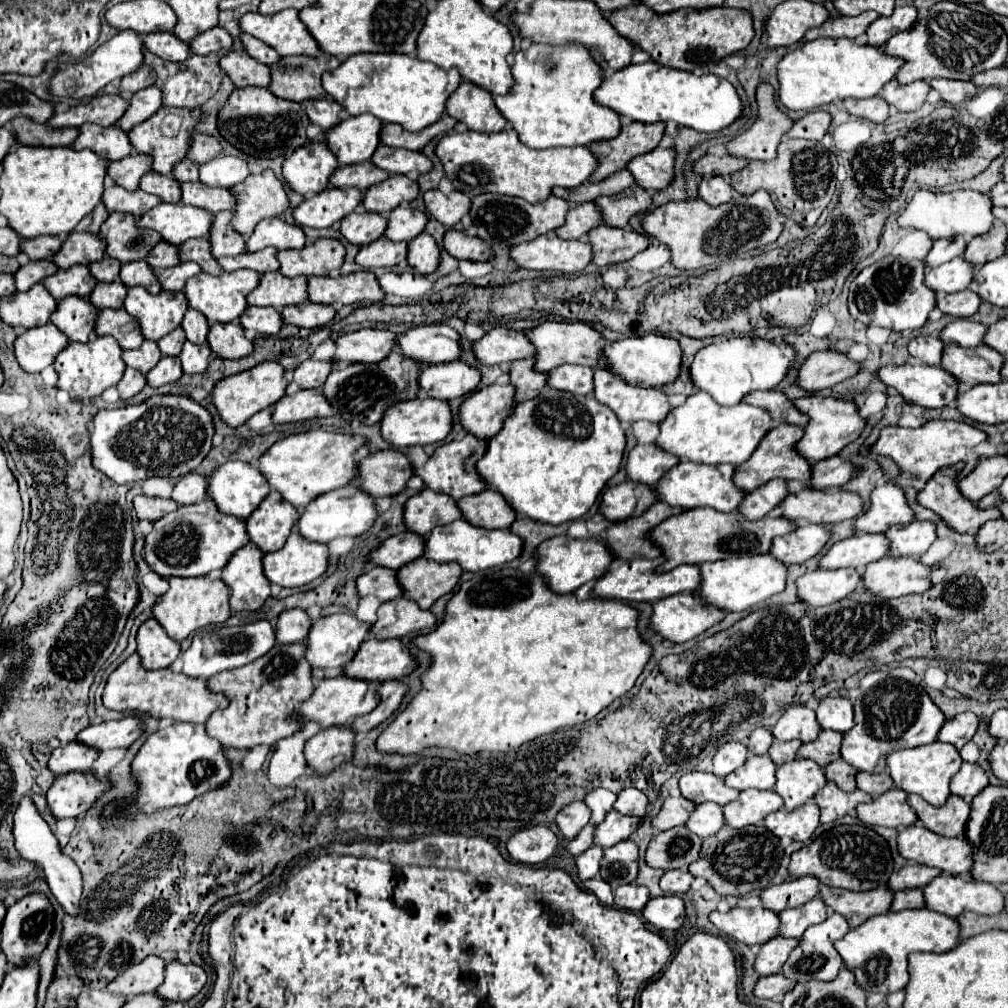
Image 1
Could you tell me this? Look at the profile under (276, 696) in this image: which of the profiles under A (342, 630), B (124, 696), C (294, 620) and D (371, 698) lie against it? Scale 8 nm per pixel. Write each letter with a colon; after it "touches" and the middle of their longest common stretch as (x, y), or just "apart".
A: touches (306, 659)
B: touches (215, 692)
C: touches (289, 643)
D: touches (301, 703)

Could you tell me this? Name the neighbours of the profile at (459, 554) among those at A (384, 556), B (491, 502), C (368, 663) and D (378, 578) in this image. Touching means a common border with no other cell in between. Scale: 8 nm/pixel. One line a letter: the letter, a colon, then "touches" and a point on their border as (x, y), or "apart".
A: touches (423, 546)
B: touches (482, 527)
C: apart
D: apart

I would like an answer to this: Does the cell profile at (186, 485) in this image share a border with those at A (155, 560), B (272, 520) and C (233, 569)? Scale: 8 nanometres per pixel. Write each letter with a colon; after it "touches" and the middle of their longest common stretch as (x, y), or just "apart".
A: touches (192, 503)
B: apart
C: apart

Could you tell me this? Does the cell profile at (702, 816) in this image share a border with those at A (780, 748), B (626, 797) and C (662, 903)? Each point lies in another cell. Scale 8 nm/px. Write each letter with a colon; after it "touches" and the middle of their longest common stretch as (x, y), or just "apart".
A: apart
B: apart
C: apart

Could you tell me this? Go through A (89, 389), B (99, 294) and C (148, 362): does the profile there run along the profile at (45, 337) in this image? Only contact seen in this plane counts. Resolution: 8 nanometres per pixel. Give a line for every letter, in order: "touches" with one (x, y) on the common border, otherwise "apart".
A: touches (60, 352)
B: apart
C: apart

